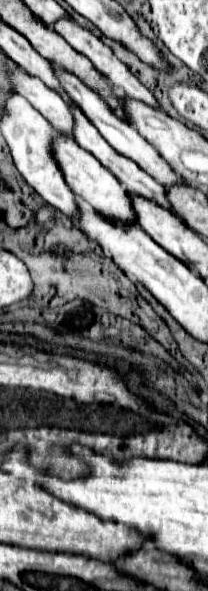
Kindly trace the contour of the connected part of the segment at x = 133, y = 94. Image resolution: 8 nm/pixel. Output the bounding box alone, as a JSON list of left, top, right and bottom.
[54,19,160,109]

